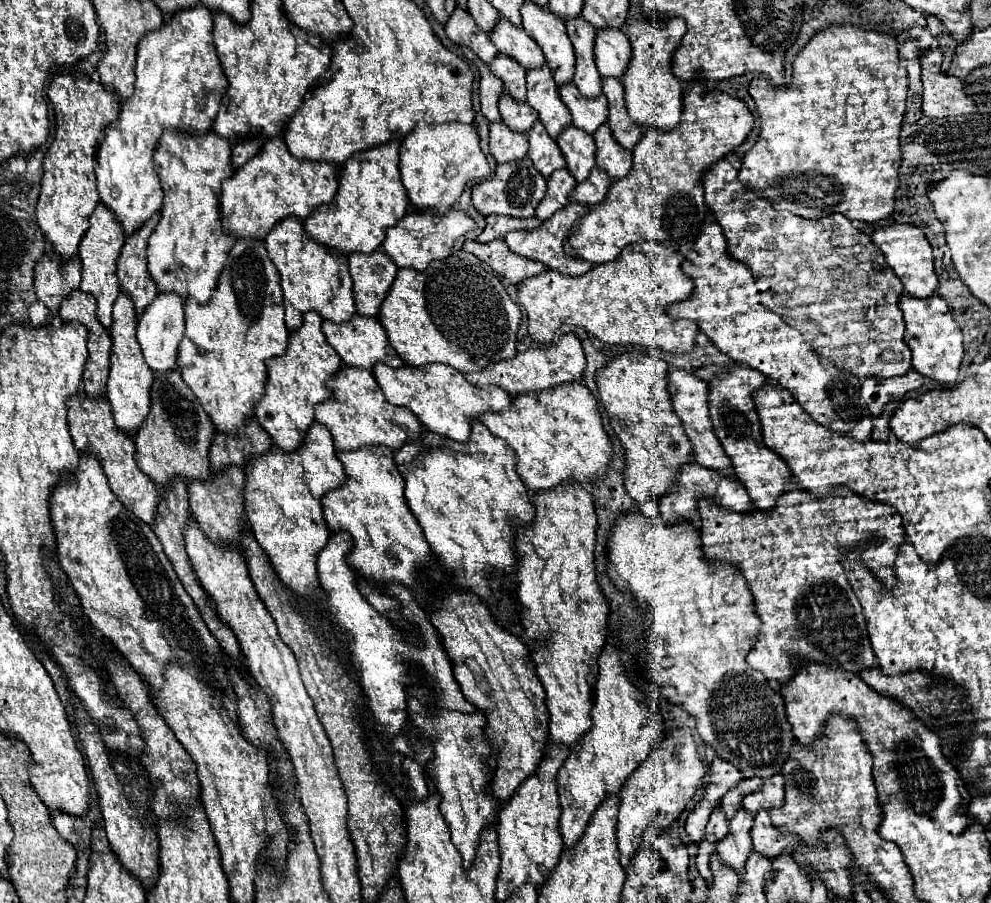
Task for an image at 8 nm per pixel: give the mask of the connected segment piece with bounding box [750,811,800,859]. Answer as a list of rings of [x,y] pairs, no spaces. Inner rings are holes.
[[[758,811],[758,815],[754,817],[754,825],[752,825],[750,835],[752,835],[754,849],[770,859],[780,855],[786,849],[794,851],[800,845],[800,839],[796,835],[786,835],[786,831],[778,831],[770,823],[768,811]]]

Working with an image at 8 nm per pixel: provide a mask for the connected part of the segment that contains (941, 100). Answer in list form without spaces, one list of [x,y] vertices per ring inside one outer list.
[[[926,51],[920,57],[922,65],[922,113],[926,117],[956,117],[974,113],[974,101],[962,91],[962,81],[946,77],[940,71],[942,51]]]

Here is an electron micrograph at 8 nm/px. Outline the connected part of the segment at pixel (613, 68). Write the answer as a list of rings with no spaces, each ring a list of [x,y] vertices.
[[[612,27],[602,29],[596,33],[594,55],[596,55],[598,73],[602,77],[620,79],[630,63],[630,55],[632,55],[630,41],[622,33],[622,29],[612,29]]]

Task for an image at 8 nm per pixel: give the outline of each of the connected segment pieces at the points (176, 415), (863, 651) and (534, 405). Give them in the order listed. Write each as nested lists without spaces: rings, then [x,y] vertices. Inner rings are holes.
[[[170,371],[170,375],[154,375],[150,403],[150,413],[134,435],[138,467],[156,485],[166,485],[172,475],[180,475],[184,481],[206,479],[210,475],[208,449],[214,437],[214,425],[204,407],[192,395],[190,387],[182,381],[180,371]]]
[[[794,483],[790,491],[784,491],[780,495],[770,513],[754,509],[754,515],[740,515],[738,511],[726,511],[724,507],[718,507],[718,503],[706,497],[700,499],[698,511],[702,517],[701,541],[718,542],[718,545],[704,549],[706,559],[730,559],[738,563],[748,581],[748,587],[752,591],[754,605],[756,605],[756,615],[762,621],[762,627],[758,631],[756,643],[746,661],[754,669],[762,671],[768,681],[776,681],[780,685],[786,683],[796,671],[796,665],[794,665],[796,657],[806,657],[816,663],[842,667],[854,673],[860,673],[864,667],[870,667],[876,663],[876,657],[868,641],[860,603],[846,579],[840,557],[850,549],[862,547],[864,549],[862,563],[868,565],[886,587],[894,587],[896,577],[892,573],[892,567],[888,565],[894,565],[898,545],[904,541],[902,517],[898,515],[898,511],[894,511],[894,507],[878,501],[862,499],[858,493],[850,489],[838,489],[836,493],[822,495],[822,499],[814,499],[814,495],[810,495],[808,491],[802,491],[802,487]],[[870,537],[872,539],[878,537],[878,543],[870,545],[868,541]]]
[[[562,383],[550,391],[516,395],[506,411],[488,411],[480,421],[516,451],[516,471],[530,491],[552,489],[572,479],[584,485],[594,483],[606,475],[612,459],[612,441],[602,427],[598,401],[582,383]]]

